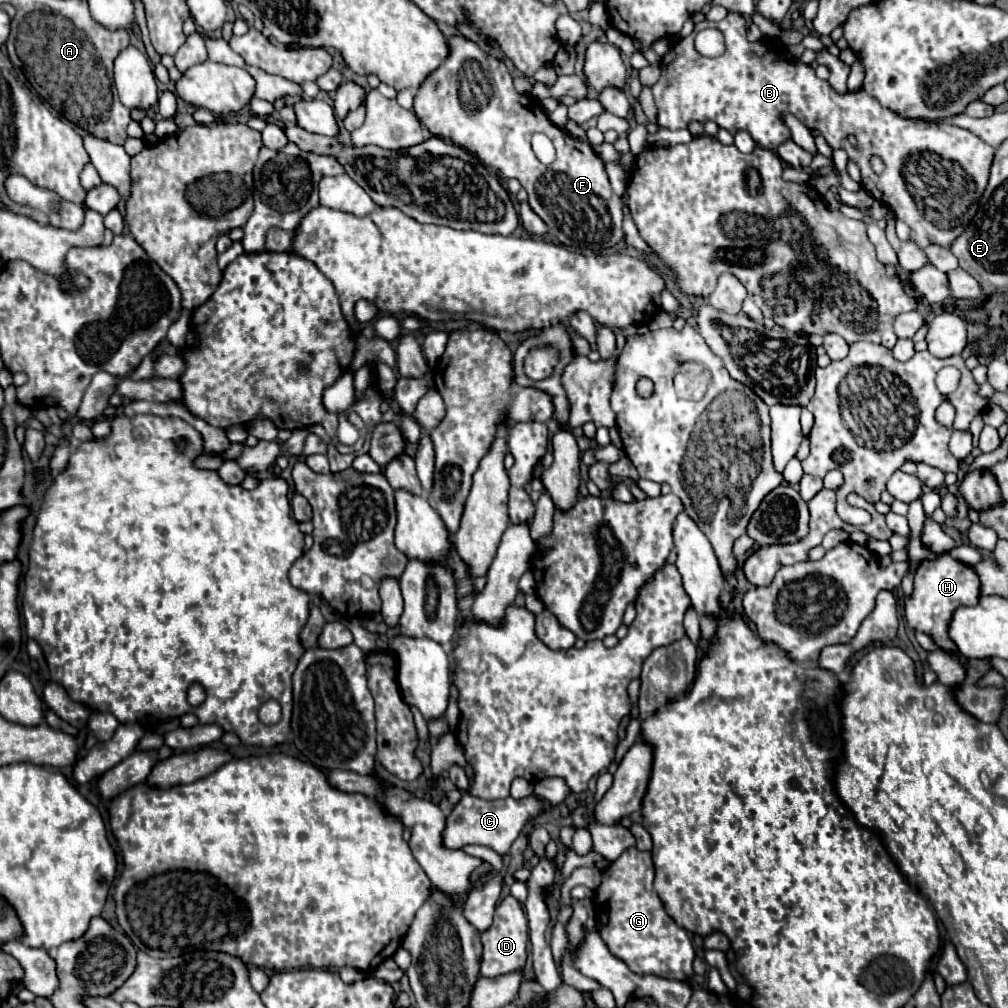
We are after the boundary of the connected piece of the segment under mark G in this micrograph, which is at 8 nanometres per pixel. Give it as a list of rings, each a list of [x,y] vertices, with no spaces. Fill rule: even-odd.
[[[635,846],[627,848],[601,872],[601,884],[593,896],[599,934],[609,952],[623,960],[631,972],[685,982],[693,974],[695,950],[689,934],[665,914],[663,904],[653,890],[653,876],[651,852],[641,852]]]

